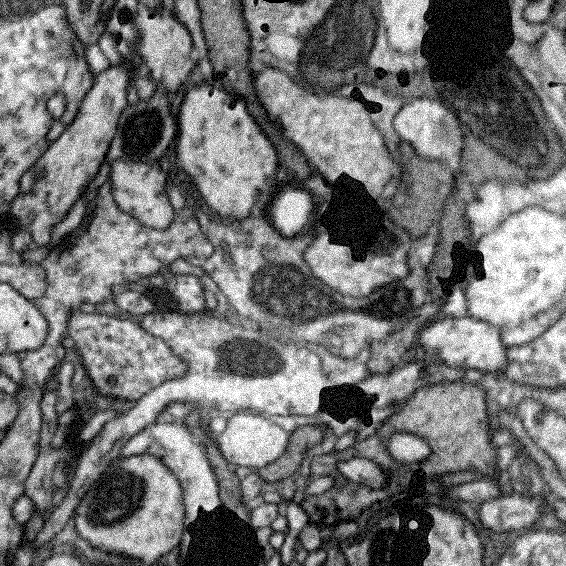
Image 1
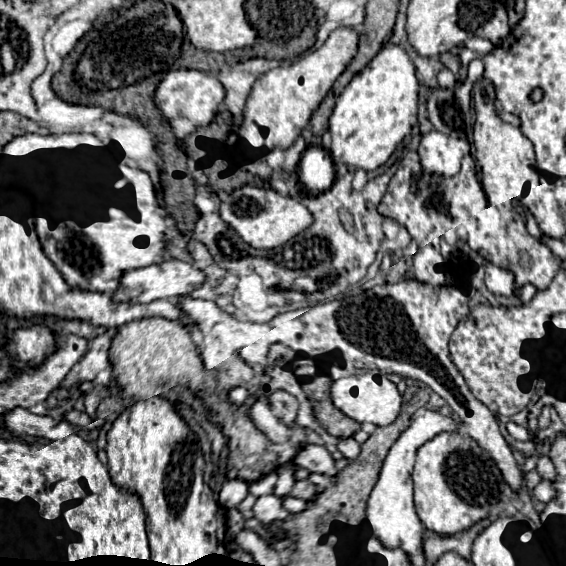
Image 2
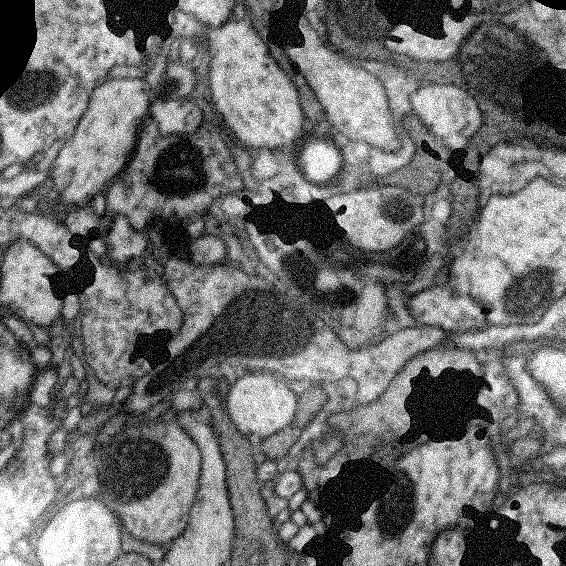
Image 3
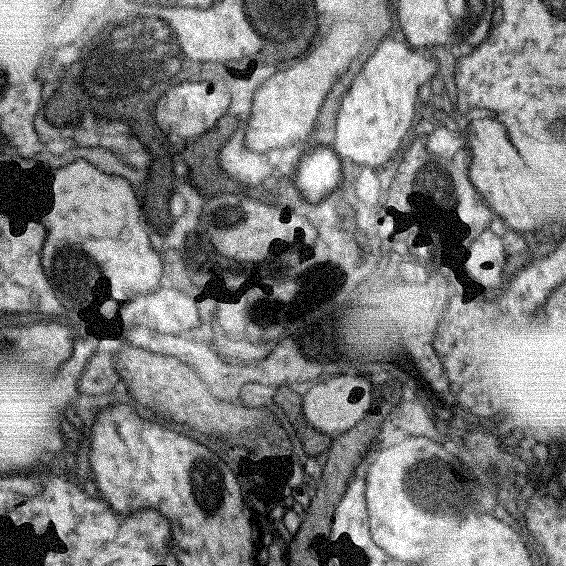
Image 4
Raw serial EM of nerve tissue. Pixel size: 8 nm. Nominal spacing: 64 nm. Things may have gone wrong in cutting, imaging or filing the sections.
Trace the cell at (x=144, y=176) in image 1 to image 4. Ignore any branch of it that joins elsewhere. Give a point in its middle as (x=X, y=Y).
(x=442, y=141)

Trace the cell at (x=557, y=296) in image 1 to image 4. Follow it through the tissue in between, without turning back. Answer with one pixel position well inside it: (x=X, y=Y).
(x=98, y=256)

